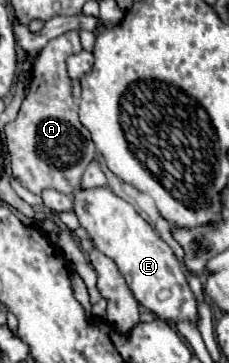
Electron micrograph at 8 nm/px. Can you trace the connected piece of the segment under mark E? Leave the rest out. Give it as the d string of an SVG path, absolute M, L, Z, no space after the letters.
M109 187L75 191L75 213L79 223L91 235L95 247L117 263L123 279L129 283L135 299L153 311L159 319L171 325L179 321L197 323L197 301L187 285L183 267L173 255L171 247L155 233L155 229L129 205L127 201L113 195Z

